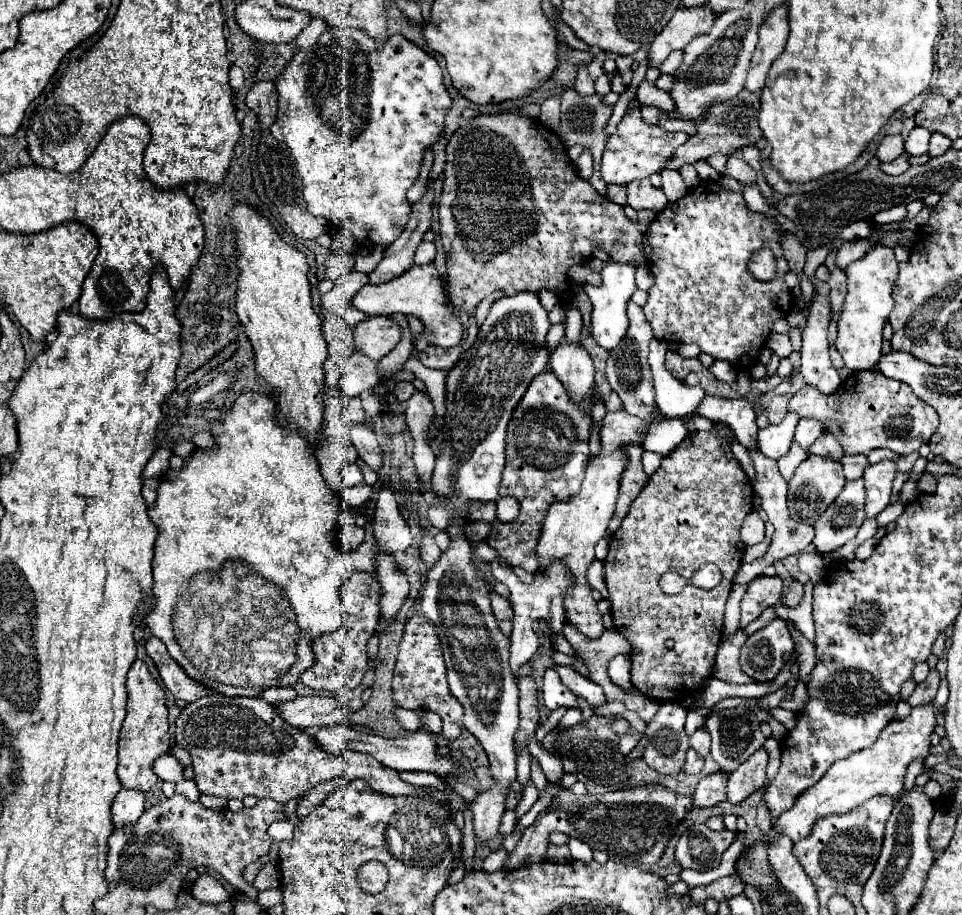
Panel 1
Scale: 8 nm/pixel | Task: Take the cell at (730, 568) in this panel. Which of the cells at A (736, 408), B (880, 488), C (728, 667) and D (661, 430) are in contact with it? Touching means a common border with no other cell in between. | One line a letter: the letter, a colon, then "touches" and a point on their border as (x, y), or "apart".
A: touches (723, 423)
B: apart
C: touches (715, 656)
D: touches (676, 445)

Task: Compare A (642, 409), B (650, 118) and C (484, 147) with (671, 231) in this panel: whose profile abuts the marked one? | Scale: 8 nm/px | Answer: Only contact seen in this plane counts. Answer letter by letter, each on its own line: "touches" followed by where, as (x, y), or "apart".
A: touches (648, 322)
B: apart
C: touches (648, 246)

